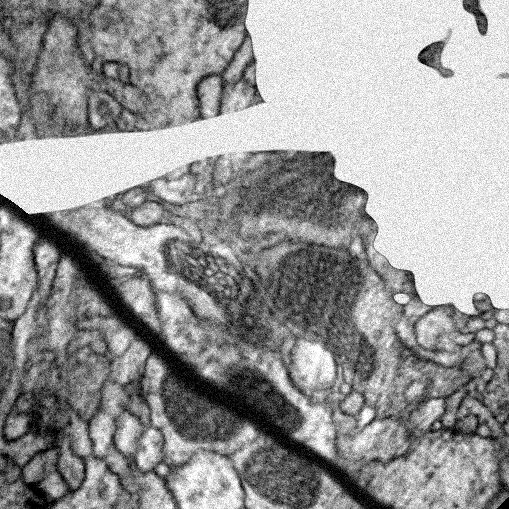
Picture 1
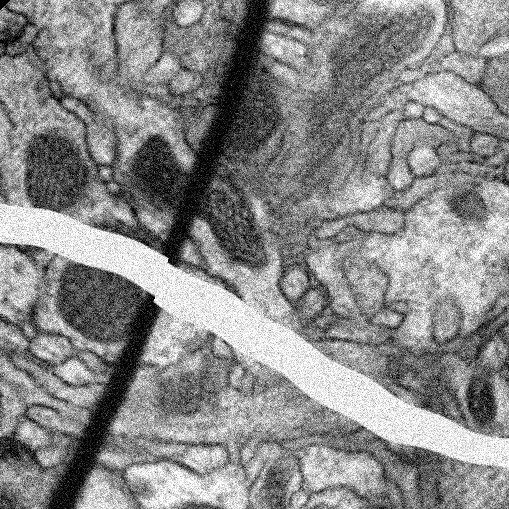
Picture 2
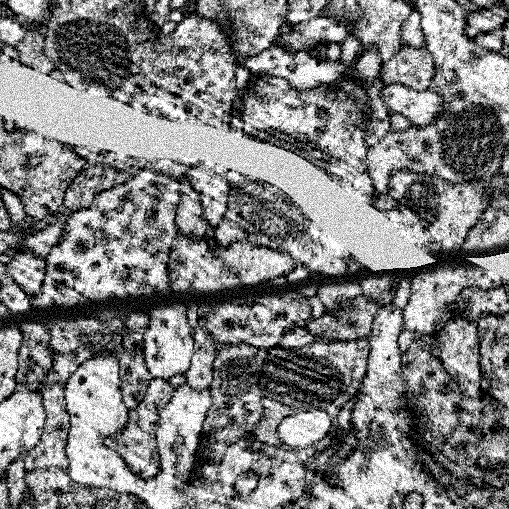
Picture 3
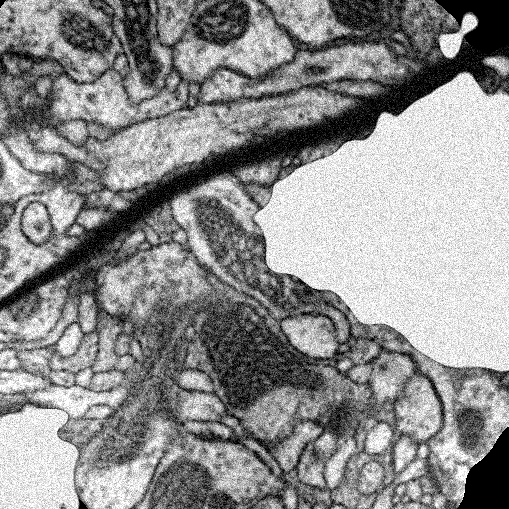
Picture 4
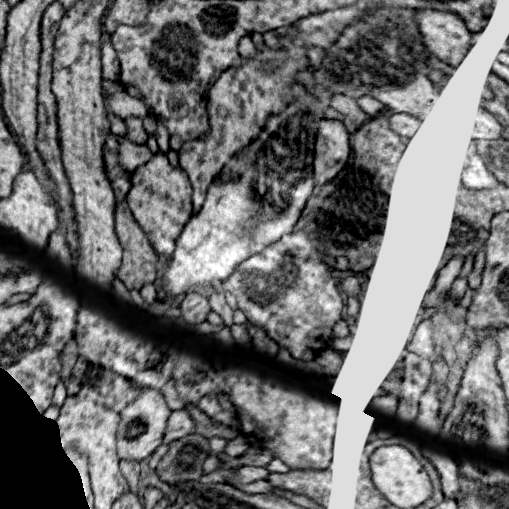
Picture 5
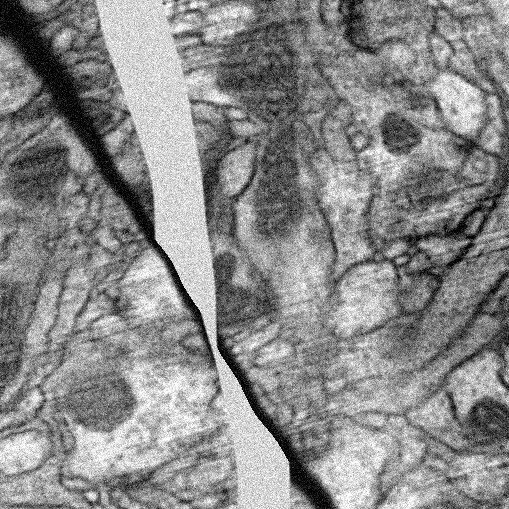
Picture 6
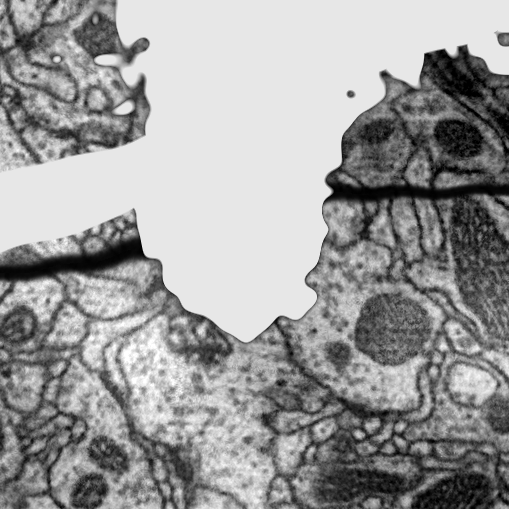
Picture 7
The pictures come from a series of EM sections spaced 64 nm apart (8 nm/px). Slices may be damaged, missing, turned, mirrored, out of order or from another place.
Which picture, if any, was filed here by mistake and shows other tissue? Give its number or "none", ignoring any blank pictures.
3

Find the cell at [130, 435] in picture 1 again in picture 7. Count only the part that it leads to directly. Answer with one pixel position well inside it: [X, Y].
[19, 120]

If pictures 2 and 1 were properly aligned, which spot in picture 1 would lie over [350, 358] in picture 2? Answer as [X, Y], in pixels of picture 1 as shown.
[68, 102]

